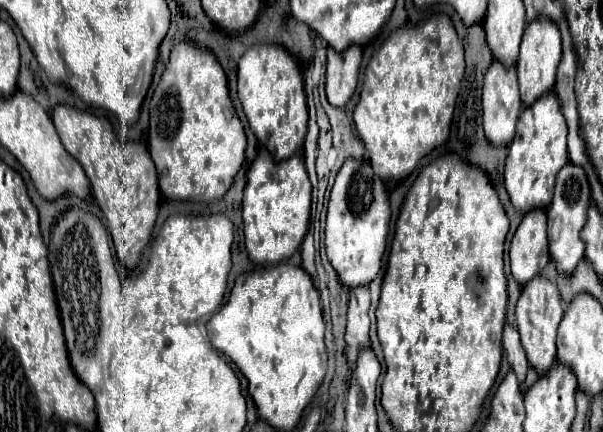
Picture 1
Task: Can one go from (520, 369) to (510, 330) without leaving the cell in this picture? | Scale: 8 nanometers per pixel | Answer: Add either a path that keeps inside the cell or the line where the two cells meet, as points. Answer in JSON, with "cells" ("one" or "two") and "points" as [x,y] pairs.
{"cells":"one","points":[[515,350]]}

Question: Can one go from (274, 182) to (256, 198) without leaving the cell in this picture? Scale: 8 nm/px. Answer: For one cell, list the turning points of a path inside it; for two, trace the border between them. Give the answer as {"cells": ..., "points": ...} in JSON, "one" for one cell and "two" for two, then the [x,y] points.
{"cells":"one","points":[[265,189]]}

